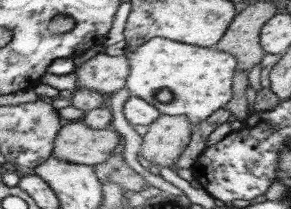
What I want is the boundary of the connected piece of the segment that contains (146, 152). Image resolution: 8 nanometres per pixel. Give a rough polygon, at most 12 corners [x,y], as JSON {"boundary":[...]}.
{"boundary":[[160,114],[141,158],[171,169],[192,138],[186,116]]}

